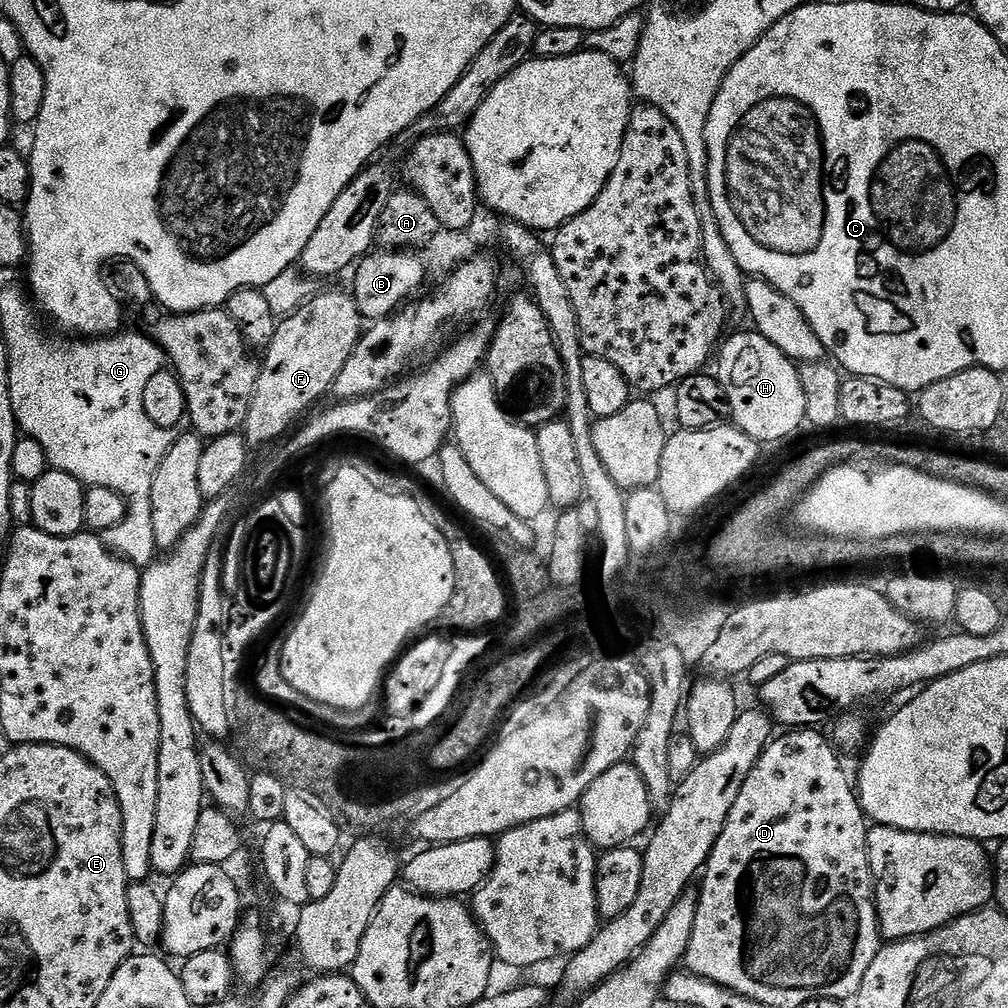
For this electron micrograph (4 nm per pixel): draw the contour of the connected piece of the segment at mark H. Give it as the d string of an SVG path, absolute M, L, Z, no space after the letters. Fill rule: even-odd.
M755 330L748 332L736 332L732 337L725 339L718 348L718 360L720 356L720 372L718 379L724 388L728 399L728 405L732 411L731 423L746 433L751 440L767 446L775 440L784 440L792 436L800 427L805 427L806 421L806 390L802 390L802 378L800 369L795 360L786 358L774 342L766 342L762 334Z

